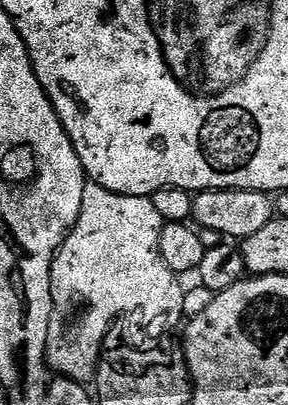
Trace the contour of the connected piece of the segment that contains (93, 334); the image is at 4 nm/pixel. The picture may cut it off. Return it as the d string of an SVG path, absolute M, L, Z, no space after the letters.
M86 182L79 221L69 232L65 244L57 251L51 269L53 302L58 308L67 306L73 295L78 295L85 302L85 316L74 331L69 331L66 335L50 334L45 358L50 368L58 375L64 379L73 379L82 385L88 384L88 379L90 382L98 371L104 338L114 322L123 316L132 315L138 325L144 326L148 324L148 319L155 319L161 313L168 312L169 326L173 329L182 326L186 288L181 287L182 280L178 275L167 269L167 261L163 261L163 253L159 253L159 237L165 225L159 217L159 212L155 210L152 198L143 195L120 195L103 189L95 182Z

